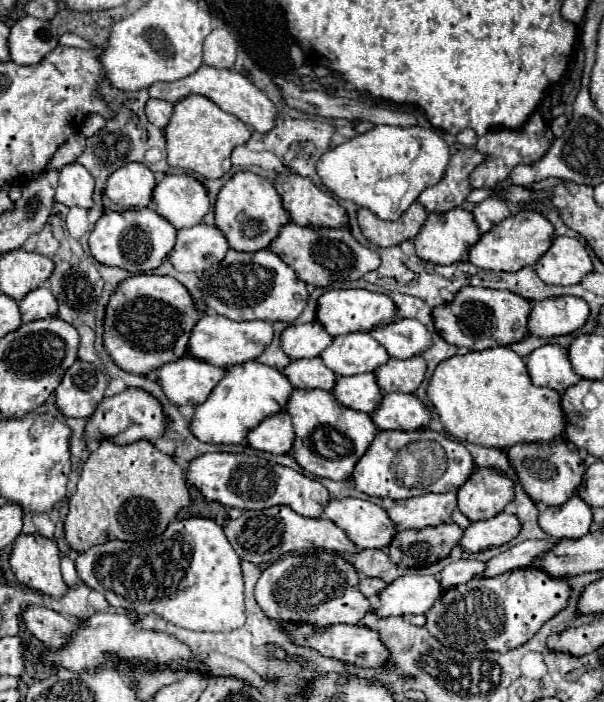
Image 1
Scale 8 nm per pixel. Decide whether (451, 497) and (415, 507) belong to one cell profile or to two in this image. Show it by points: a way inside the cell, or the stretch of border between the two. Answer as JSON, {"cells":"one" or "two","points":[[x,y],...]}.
{"cells":"one","points":[[433,500]]}

